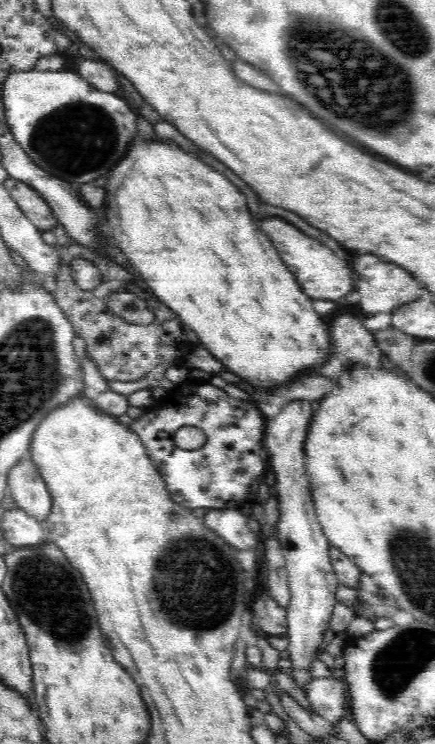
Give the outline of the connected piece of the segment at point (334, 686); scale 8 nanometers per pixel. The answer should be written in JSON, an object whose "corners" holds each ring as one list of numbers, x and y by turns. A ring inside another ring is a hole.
{"corners":[[339,675,315,678,304,694,314,712,335,726,348,714,348,683]]}

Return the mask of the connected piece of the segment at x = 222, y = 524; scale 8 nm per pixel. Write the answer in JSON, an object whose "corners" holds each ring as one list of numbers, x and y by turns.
{"corners":[[240,508,207,509,202,521,206,523,206,527,224,538,236,550,255,551,258,548,258,542,262,540,262,534,256,534,248,527,247,518]]}

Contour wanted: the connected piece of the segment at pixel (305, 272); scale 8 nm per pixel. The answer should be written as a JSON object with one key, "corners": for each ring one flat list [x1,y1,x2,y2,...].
{"corners":[[280,218,264,220,260,224,260,230,272,240,272,244,278,250,280,258,290,268,290,272,294,272,294,276,298,276,298,284,302,284,302,288,306,288,306,294,310,298,331,301,340,300,340,298,348,296,354,290,358,275,350,270,348,262,338,258,330,248,318,244,314,238,302,234,298,228,290,226,288,222,284,222]]}

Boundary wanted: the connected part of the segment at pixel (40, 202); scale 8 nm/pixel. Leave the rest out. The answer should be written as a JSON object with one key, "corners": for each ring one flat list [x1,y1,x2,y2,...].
{"corners":[[8,177,3,184,10,193,12,200,16,201,20,210,36,225,41,231,52,231,55,226,60,225,60,221,54,216,53,209,49,203,41,196,41,193,34,189,25,181]]}

